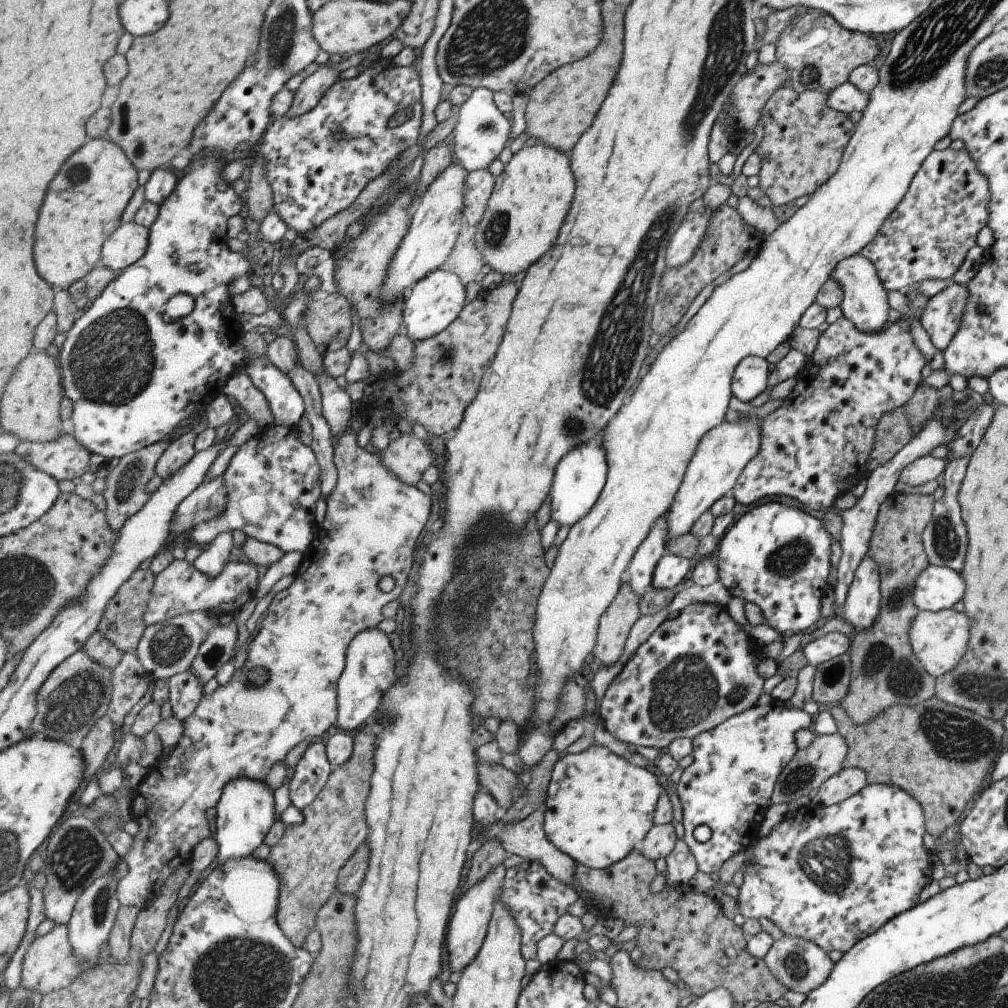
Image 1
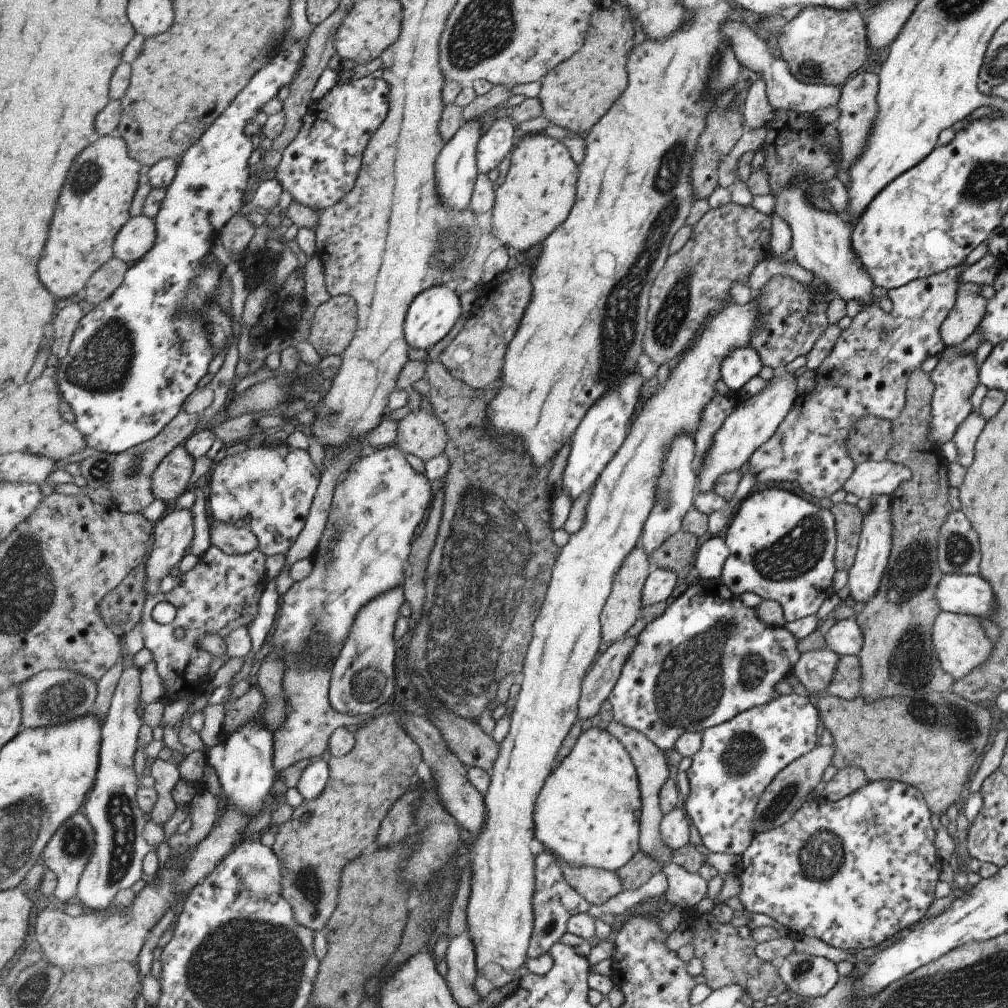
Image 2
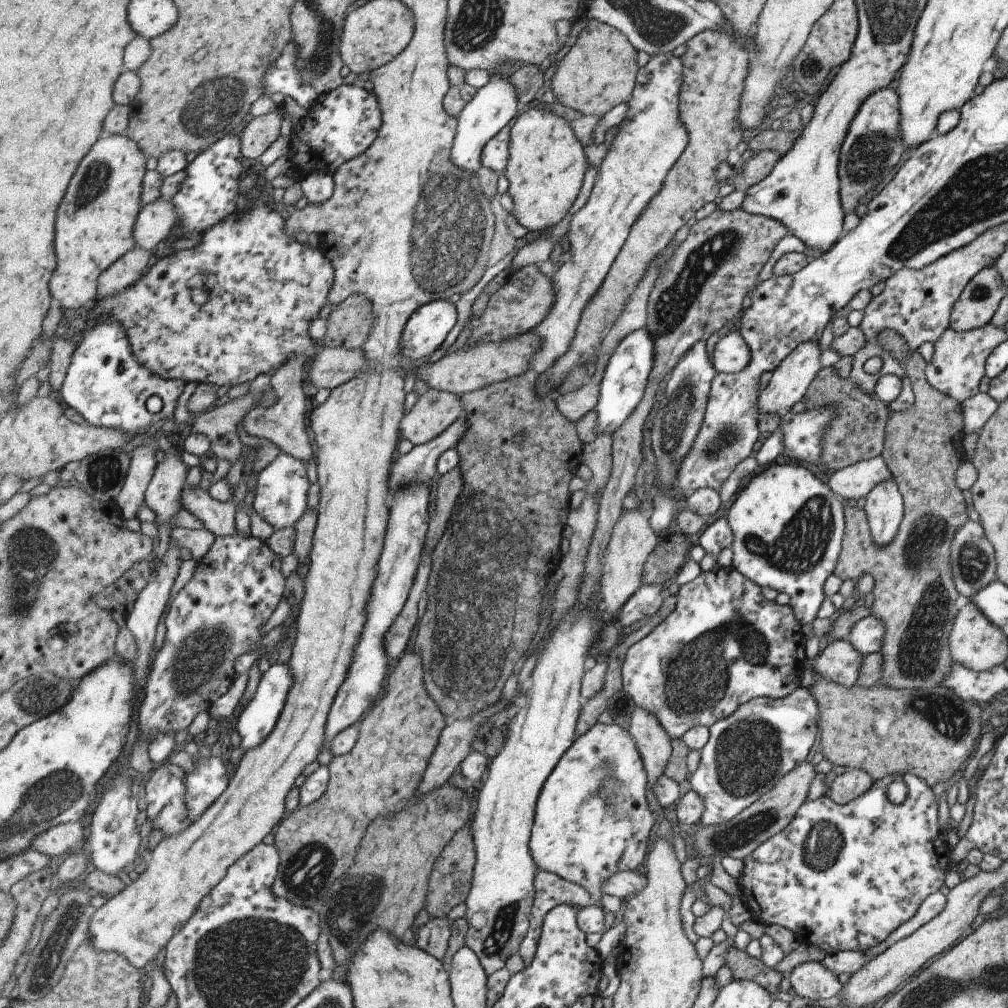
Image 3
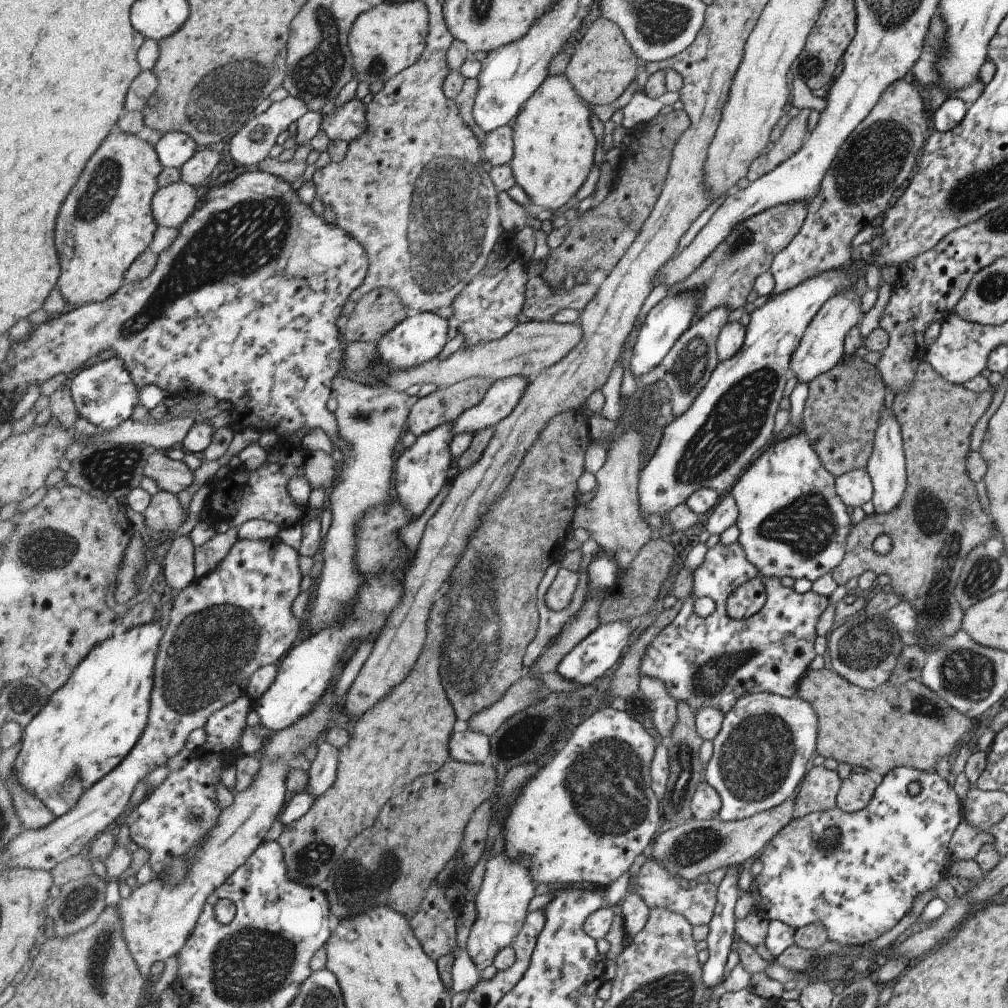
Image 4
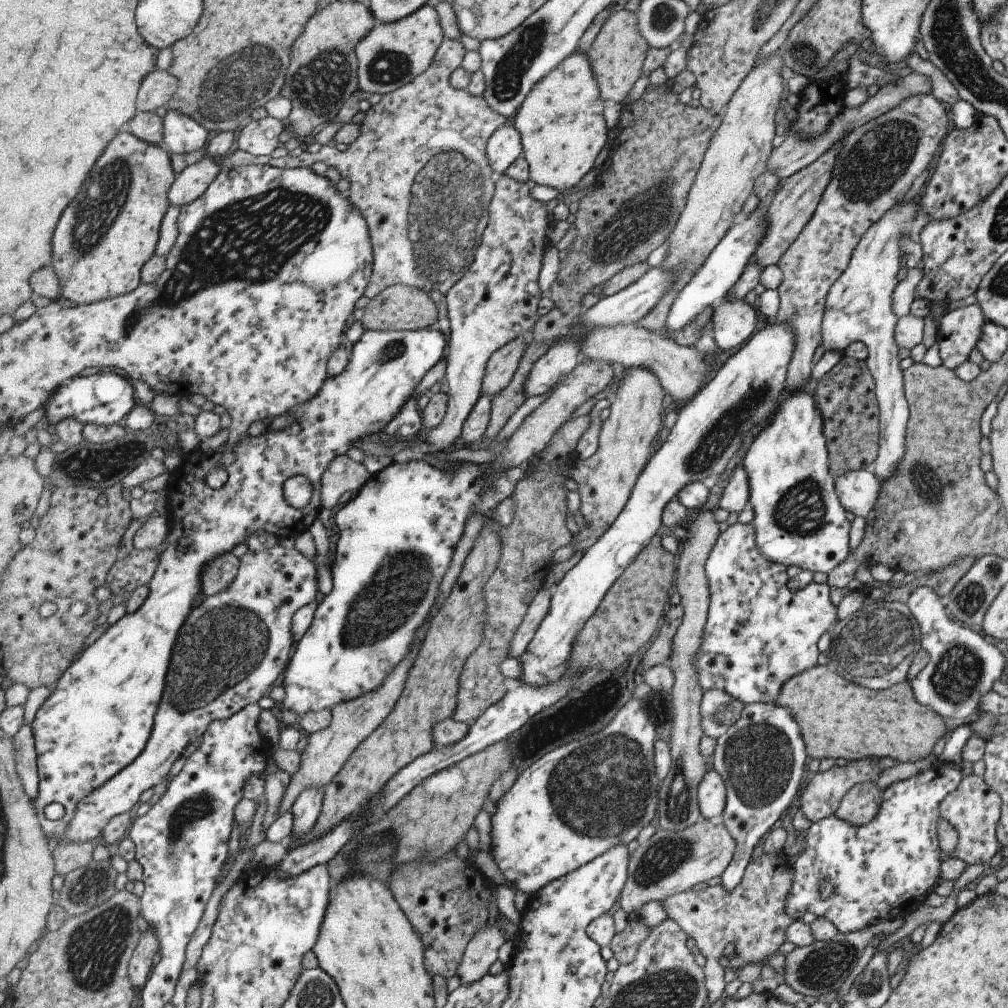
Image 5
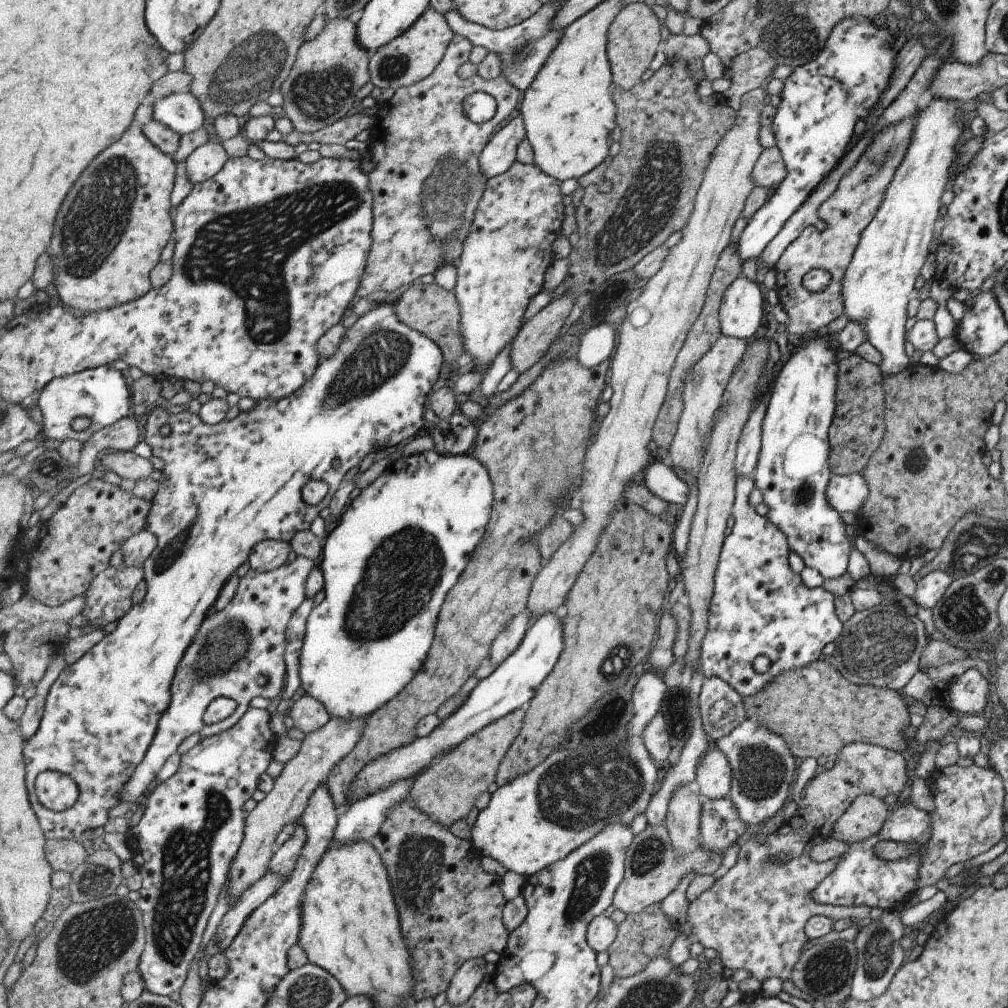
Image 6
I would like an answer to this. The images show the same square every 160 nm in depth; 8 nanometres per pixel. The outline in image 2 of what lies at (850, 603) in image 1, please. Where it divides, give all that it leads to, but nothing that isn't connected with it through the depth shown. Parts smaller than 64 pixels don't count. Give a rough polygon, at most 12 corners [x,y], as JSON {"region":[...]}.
{"region":[[875,495],[847,570],[851,598],[877,592],[892,545],[889,496]]}

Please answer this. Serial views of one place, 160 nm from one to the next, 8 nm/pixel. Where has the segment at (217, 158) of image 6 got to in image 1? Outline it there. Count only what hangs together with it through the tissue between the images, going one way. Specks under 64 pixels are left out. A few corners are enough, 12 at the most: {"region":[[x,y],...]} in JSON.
{"region":[[123,223],[102,248],[100,264],[120,273],[149,246],[150,229]]}

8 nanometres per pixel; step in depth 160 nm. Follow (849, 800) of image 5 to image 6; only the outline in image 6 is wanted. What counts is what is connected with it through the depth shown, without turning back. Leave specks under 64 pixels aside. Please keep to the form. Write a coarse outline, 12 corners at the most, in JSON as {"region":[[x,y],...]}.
{"region":[[859,796],[829,837],[847,845],[865,841],[888,818],[881,799]]}

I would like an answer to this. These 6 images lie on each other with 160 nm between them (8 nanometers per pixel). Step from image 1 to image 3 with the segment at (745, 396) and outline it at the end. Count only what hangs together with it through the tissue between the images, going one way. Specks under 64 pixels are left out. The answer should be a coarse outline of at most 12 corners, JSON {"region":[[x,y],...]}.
{"region":[[739,331],[714,345],[717,373],[736,373],[749,362],[748,345]]}

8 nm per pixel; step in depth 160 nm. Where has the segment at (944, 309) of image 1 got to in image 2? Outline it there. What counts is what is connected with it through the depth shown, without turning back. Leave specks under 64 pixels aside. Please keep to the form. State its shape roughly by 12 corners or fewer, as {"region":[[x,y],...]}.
{"region":[[961,283],[939,327],[945,347],[960,345],[985,314],[981,285]]}

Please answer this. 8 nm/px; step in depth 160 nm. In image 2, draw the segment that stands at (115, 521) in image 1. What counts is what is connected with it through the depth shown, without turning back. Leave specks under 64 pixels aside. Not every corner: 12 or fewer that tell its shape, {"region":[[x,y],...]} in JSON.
{"region":[[233,344],[211,380],[154,439],[116,456],[112,506],[141,513],[163,459],[231,402]]}

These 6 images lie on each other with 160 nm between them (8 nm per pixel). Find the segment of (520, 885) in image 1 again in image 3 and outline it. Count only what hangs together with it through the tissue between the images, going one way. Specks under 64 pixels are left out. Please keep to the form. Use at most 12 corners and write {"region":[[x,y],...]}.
{"region":[[555,873],[536,876],[532,922],[518,952],[535,960],[546,916],[563,903],[592,904],[585,887]]}

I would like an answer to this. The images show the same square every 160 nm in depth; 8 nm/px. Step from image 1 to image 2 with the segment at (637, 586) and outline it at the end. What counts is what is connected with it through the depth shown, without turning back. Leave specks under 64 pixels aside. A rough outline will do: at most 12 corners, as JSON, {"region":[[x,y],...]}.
{"region":[[678,434],[658,476],[641,547],[682,530],[697,493],[696,438]]}

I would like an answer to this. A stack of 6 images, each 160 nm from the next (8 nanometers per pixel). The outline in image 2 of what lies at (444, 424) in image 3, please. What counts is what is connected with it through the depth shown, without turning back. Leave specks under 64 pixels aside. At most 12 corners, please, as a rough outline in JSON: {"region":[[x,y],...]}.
{"region":[[435,410],[398,422],[397,447],[424,463],[444,453],[448,430]]}

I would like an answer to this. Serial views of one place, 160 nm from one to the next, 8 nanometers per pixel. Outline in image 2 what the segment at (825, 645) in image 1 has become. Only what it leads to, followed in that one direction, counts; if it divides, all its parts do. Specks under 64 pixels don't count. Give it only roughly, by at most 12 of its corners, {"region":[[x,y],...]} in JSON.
{"region":[[856,619],[837,621],[825,635],[828,649],[855,656],[862,647]]}

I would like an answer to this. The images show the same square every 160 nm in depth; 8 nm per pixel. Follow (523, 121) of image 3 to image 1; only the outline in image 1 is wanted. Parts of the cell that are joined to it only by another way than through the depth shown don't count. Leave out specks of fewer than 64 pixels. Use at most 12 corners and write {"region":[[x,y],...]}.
{"region":[[528,142],[496,177],[474,235],[485,262],[525,272],[575,198],[569,158]]}

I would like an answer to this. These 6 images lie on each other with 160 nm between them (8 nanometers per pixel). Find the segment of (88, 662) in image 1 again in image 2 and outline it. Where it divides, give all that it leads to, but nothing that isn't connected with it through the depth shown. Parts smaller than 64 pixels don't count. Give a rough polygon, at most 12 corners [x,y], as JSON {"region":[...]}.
{"region":[[38,672],[20,686],[22,728],[88,715],[94,678]]}

